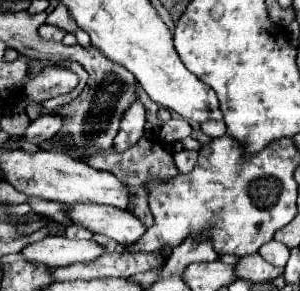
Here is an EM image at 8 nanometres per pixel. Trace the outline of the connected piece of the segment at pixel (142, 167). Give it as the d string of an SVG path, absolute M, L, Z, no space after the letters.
M141 136L139 142L131 148L127 148L125 152L117 152L115 148L109 148L109 150L99 150L91 156L79 156L79 160L87 162L91 168L97 168L97 170L107 170L107 172L113 172L127 188L129 192L133 192L131 196L131 204L129 204L129 212L133 212L147 228L153 224L153 216L145 204L145 188L143 188L143 182L147 176L159 176L159 178L169 178L169 176L175 176L179 170L175 166L175 160L173 160L173 154L159 142L159 140L151 140L147 136Z

